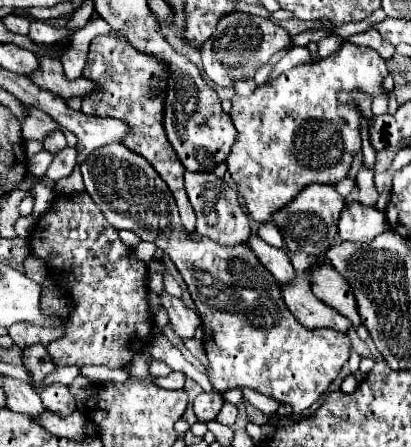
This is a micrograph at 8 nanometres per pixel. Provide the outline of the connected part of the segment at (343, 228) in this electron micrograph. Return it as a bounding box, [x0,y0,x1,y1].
[339,203,389,243]

